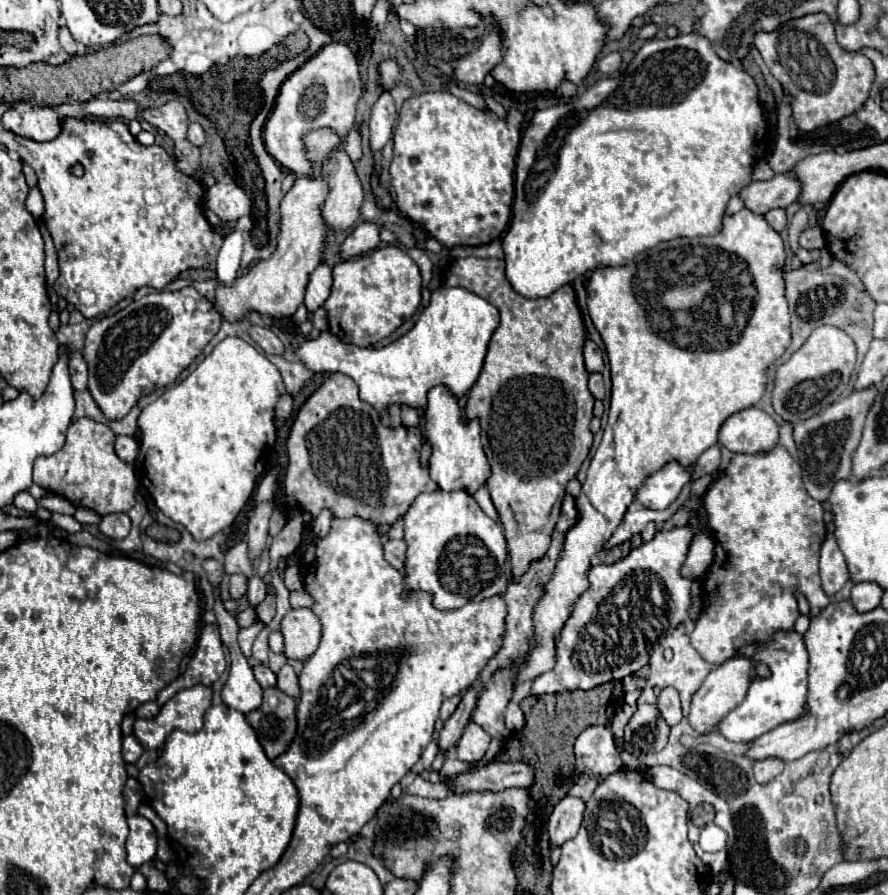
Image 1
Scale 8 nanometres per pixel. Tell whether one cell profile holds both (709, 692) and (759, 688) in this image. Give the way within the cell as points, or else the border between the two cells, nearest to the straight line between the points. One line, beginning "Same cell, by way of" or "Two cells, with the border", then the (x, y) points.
Two cells, with the border (722, 719), (723, 716), (727, 715), (727, 712), (738, 707), (746, 698), (753, 676), (766, 678), (771, 675), (770, 668), (766, 663), (756, 661)

